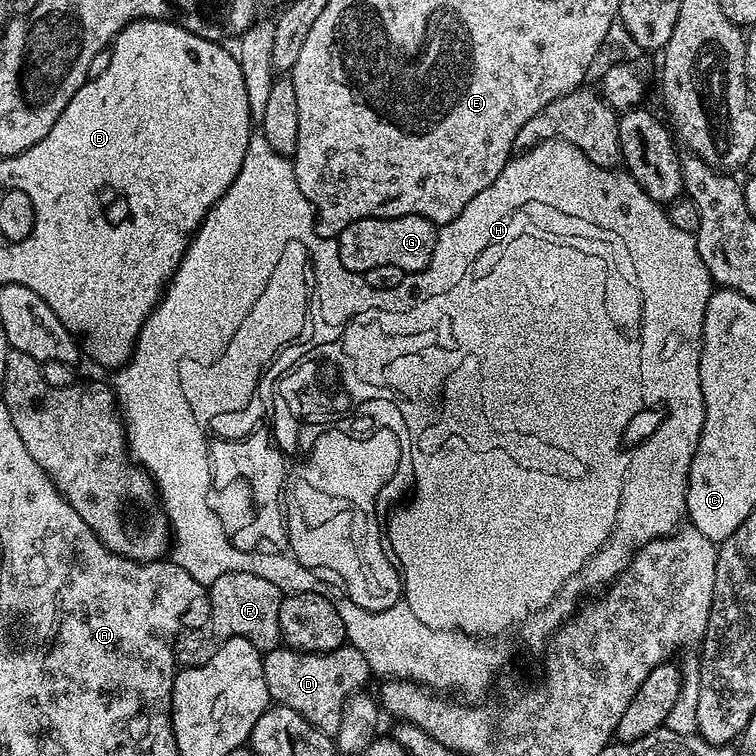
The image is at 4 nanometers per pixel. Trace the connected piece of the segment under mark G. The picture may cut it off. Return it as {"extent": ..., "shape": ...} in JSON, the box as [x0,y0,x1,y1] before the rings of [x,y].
{"extent":[335,216,437,274],"shape":[[[399,216],[398,218],[366,218],[346,226],[335,241],[342,266],[346,270],[363,274],[376,266],[398,266],[405,274],[420,272],[434,258],[437,225],[421,216]]]}

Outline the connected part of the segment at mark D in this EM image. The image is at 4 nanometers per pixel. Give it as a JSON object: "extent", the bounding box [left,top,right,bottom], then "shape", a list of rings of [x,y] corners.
{"extent":[262,646,370,737],"shape":[[[281,646],[263,653],[262,659],[269,697],[279,707],[302,714],[306,722],[330,737],[335,737],[342,723],[347,700],[359,693],[370,677],[363,648],[345,646],[332,652],[298,652],[295,648]]]}

